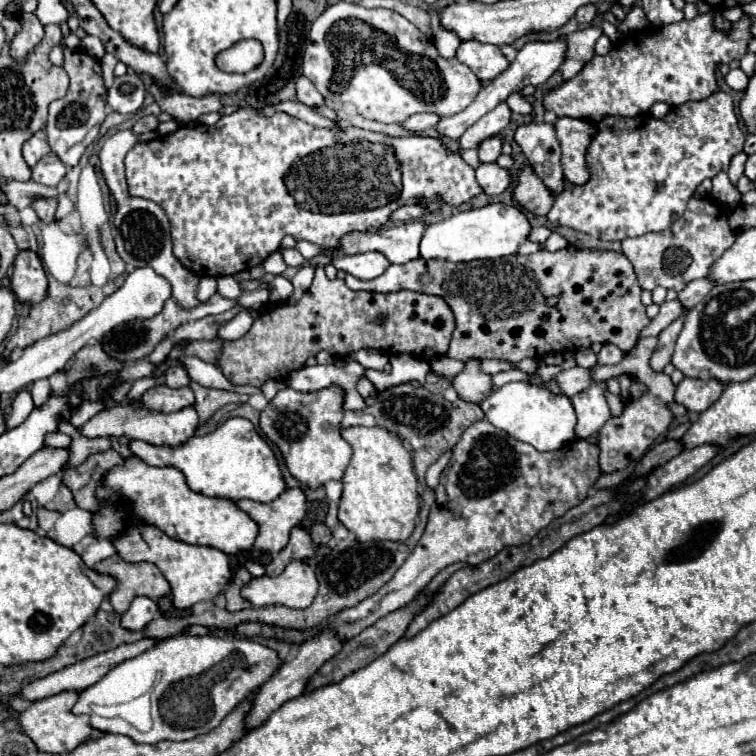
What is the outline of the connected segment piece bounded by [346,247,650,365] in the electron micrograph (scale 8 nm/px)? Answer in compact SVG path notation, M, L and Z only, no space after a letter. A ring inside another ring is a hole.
M566 247L560 249L556 253L550 251L538 251L534 255L508 255L504 259L484 259L484 261L472 261L472 263L440 263L440 259L412 259L404 265L390 265L380 277L370 279L370 281L362 281L356 279L352 275L346 275L346 285L354 291L380 291L380 293L394 293L394 291L402 291L402 289L410 289L410 291L420 291L420 293L430 293L430 295L440 295L448 307L454 311L456 315L456 331L452 335L450 341L450 349L448 349L448 357L450 359L460 359L460 361L468 361L468 359L498 359L498 361L506 361L512 365L518 365L522 359L532 357L532 359L542 359L548 353L566 353L566 351L576 351L580 347L590 347L592 343L612 343L616 347L620 347L624 353L628 353L634 343L638 341L638 335L644 327L648 327L650 317L646 315L646 307L640 301L640 283L636 279L634 267L628 261L628 257L622 251L612 251L612 249L582 249L582 247ZM548 297L556 297L558 303L554 307L546 305Z

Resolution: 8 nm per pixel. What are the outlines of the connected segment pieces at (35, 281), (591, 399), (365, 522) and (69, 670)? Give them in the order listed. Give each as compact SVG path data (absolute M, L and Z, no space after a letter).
M26 249L26 251L18 253L18 257L12 265L10 287L16 293L20 303L32 305L32 303L38 303L44 299L48 281L46 281L44 269L42 269L42 261L34 251Z
M600 381L572 397L572 405L578 415L578 425L576 425L578 437L596 435L600 427L612 417L608 403L604 399L604 389L606 385Z
M348 427L342 429L342 437L352 445L352 461L342 477L344 493L340 499L338 519L342 525L346 525L348 531L356 533L358 541L406 541L416 525L418 515L418 479L414 475L412 467L412 451L404 447L404 441L400 437L390 435L382 427Z
M142 637L134 643L122 643L120 647L112 649L112 651L106 651L106 653L98 653L90 659L84 659L80 663L74 663L74 665L68 665L64 667L62 671L56 671L44 679L38 679L38 681L32 681L30 685L26 685L20 693L22 699L28 699L28 701L38 701L38 699L44 699L44 697L50 697L50 695L56 695L56 693L62 693L62 691L82 691L84 687L92 687L92 683L98 683L112 667L120 665L124 659L134 659L136 655L148 651L148 647L154 647L156 643L160 643L160 639L154 639L154 637Z

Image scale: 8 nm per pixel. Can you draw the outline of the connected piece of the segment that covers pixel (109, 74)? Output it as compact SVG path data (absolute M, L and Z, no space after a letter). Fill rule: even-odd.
M106 53L104 57L102 57L102 69L104 69L104 85L106 87L110 87L112 85L112 81L114 81L114 65L118 63L118 59L114 57L114 55L110 55L110 53Z

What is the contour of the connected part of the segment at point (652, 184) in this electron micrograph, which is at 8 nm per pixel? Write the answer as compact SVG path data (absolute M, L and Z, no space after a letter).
M722 91L712 93L704 101L682 103L662 119L656 119L650 113L636 117L606 115L592 125L596 129L596 135L592 137L586 151L586 167L590 171L590 179L584 185L568 185L556 197L548 213L548 221L550 227L566 225L604 241L622 241L626 237L638 237L668 229L676 219L682 217L694 189L704 179L712 179L718 171L726 171L730 159L742 151L746 139L746 133L738 127L732 97Z

